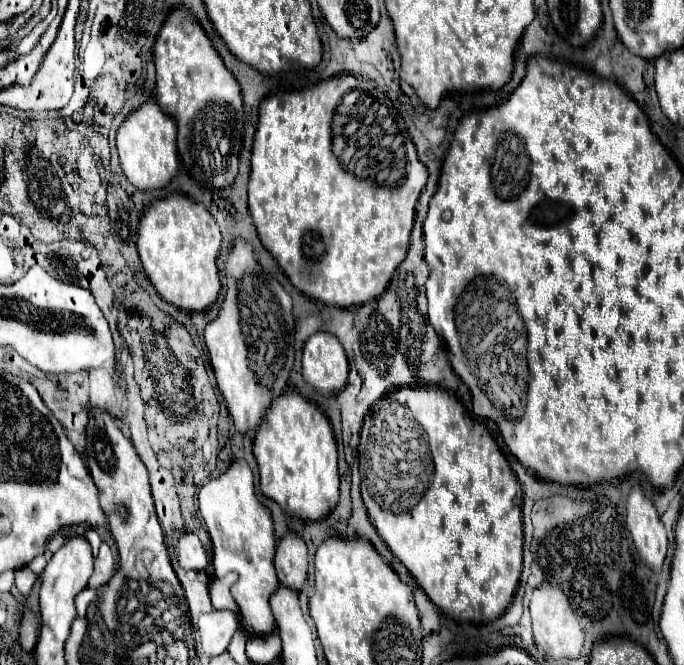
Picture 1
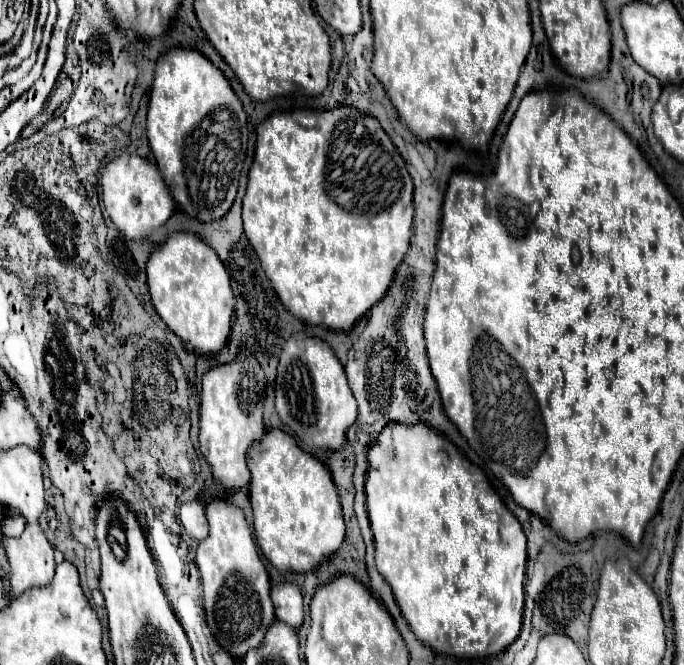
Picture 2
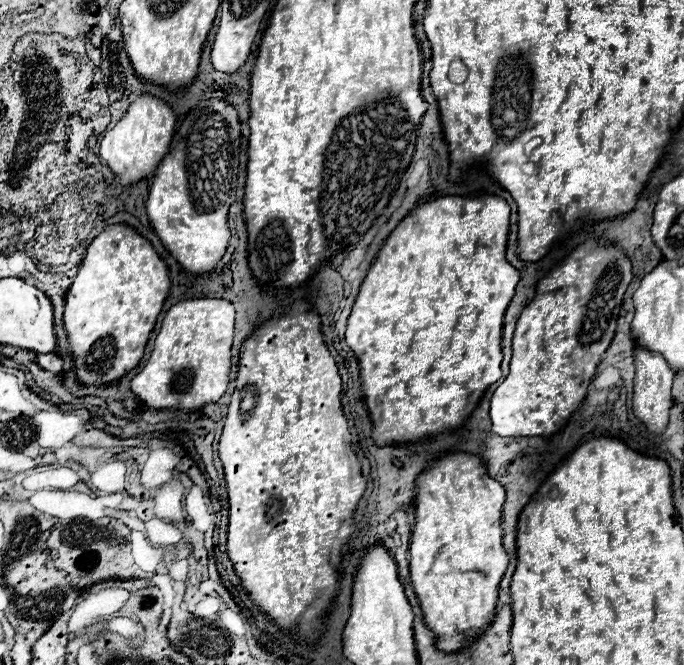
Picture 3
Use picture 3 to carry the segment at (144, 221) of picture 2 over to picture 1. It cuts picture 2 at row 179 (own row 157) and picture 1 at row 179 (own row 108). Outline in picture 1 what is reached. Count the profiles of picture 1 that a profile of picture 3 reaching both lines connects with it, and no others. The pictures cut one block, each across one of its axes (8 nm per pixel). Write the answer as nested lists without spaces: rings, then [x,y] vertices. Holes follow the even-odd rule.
[[[154,100],[142,104],[132,112],[118,128],[116,148],[120,156],[120,166],[126,178],[138,190],[158,190],[164,188],[178,172],[178,154],[176,154],[176,122],[164,114]]]

